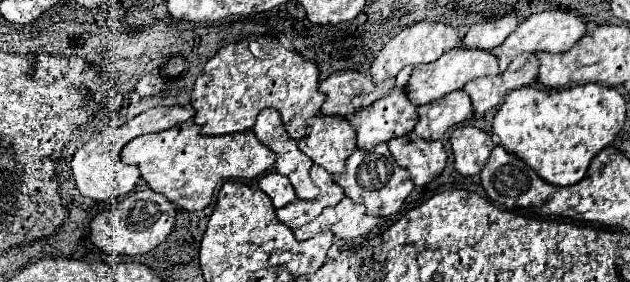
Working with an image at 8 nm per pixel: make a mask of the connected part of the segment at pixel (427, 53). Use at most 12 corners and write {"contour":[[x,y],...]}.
{"contour":[[418,22],[374,58],[372,82],[430,64],[458,46],[458,30]]}

